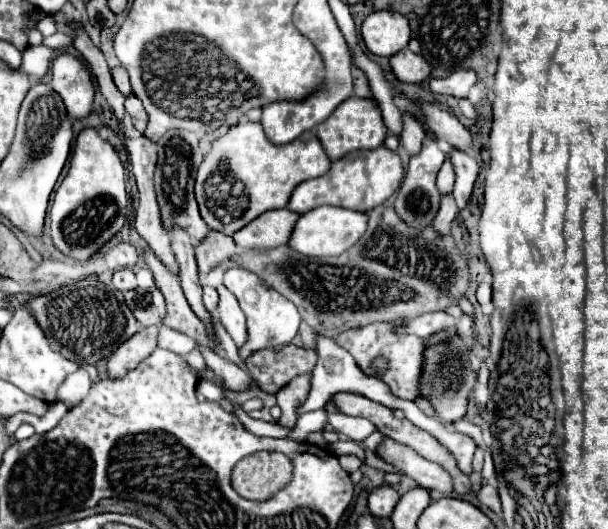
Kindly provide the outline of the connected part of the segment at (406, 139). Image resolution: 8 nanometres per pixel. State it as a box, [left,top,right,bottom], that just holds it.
[400,111,426,155]

